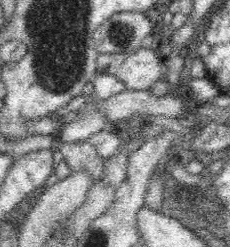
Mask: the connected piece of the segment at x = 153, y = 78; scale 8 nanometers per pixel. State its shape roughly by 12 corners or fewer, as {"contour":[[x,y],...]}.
{"contour":[[139,47],[115,77],[127,91],[149,91],[161,81],[161,55]]}

